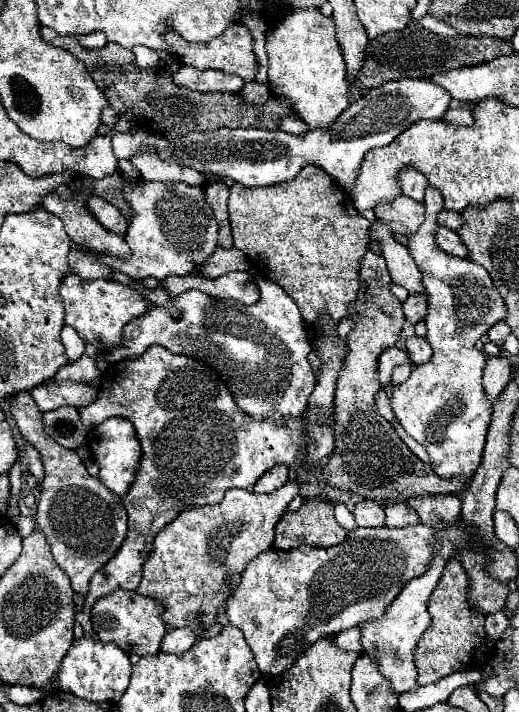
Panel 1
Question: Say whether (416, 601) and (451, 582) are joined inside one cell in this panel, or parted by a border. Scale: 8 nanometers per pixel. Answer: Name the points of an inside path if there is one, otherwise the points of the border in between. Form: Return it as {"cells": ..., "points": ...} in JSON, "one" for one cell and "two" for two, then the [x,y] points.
{"cells":"two","points":[[417,681],[418,672],[414,663],[416,647],[424,633],[430,628],[431,615],[427,604],[442,578],[447,562]]}

